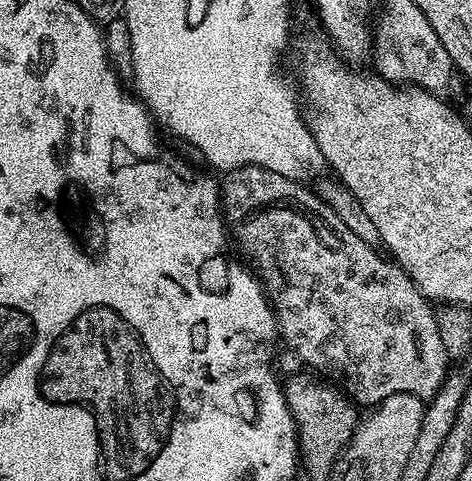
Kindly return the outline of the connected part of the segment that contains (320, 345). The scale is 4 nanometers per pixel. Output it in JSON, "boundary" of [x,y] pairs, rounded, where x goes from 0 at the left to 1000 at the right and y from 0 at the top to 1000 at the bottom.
{"boundary":[[[559,347],[483,356],[468,380],[472,451],[487,495],[496,511],[500,505],[515,520],[513,536],[557,590],[557,605],[583,647],[589,703],[597,711],[602,705],[610,726],[625,730],[629,744],[644,746],[661,773],[695,780],[684,784],[763,848],[792,848],[816,834],[816,825],[841,817],[867,817],[911,834],[947,790],[951,769],[924,640],[879,599],[835,538],[773,509],[714,443],[650,389],[657,387]]]}

